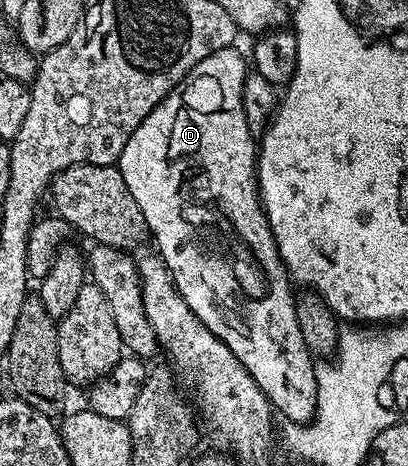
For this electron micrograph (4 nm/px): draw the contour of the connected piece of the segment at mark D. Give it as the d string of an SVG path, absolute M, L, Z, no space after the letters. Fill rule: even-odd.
M235 47L223 48L213 56L207 56L205 60L198 62L198 66L191 68L188 75L184 77L184 82L178 85L154 110L150 110L150 114L138 126L138 130L134 130L134 134L130 134L120 155L118 167L130 194L134 194L134 202L138 202L138 210L142 210L142 218L147 231L150 236L152 232L153 238L156 239L157 246L155 245L155 247L158 249L158 254L164 260L168 272L172 275L174 286L186 302L186 306L190 306L190 310L194 310L194 314L204 323L206 330L215 334L232 351L234 358L238 358L238 362L242 362L242 366L252 375L254 382L260 387L269 404L279 415L281 412L285 416L283 418L285 421L307 424L316 415L316 395L318 394L316 364L310 350L307 349L302 329L298 324L294 295L292 296L293 283L290 281L288 269L284 267L280 257L280 251L264 209L260 206L260 189L256 182L258 140L254 135L254 129L246 122L246 114L242 110L244 77L248 75L250 68L245 57L243 60L236 51Z

